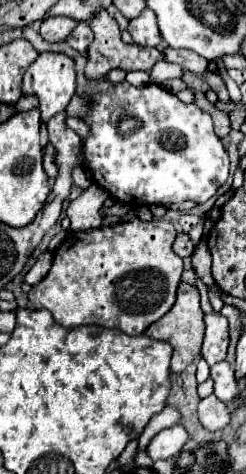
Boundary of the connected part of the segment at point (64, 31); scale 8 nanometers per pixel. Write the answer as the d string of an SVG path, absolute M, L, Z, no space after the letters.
M58 16L58 18L48 18L42 22L40 26L40 36L46 40L46 42L60 42L60 40L66 40L70 36L70 32L74 30L78 22L74 18L64 18L64 16Z

